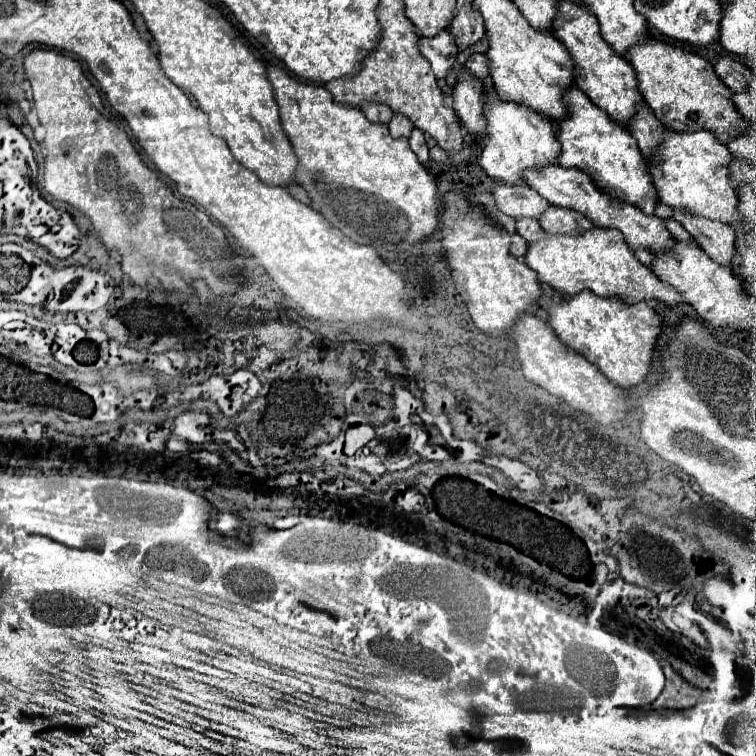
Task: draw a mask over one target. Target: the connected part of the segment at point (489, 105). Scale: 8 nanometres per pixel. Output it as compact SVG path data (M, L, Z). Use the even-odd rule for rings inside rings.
M482 89L484 93L484 117L486 117L486 135L484 147L480 153L480 167L496 181L522 183L522 171L528 167L542 167L556 163L560 153L560 143L554 135L554 123L526 105L500 99L496 89Z

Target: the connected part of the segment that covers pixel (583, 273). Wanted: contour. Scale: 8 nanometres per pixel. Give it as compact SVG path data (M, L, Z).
M592 227L584 233L572 235L552 235L544 231L544 237L528 243L528 251L524 257L526 265L538 273L542 283L556 287L566 295L576 295L582 289L590 289L596 295L618 295L628 299L630 303L644 299L658 299L668 305L680 303L680 295L664 281L660 281L654 271L642 265L634 251L630 251L628 243L616 229Z

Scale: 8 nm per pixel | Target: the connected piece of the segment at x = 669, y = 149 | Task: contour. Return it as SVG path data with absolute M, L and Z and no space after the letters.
M708 129L700 131L664 131L664 141L658 149L664 155L650 155L648 169L652 175L652 183L658 191L660 203L668 207L680 207L694 215L706 217L706 219L718 219L730 225L736 225L740 221L738 215L738 195L730 185L728 179L728 161L730 151L724 143L716 139L716 135Z

